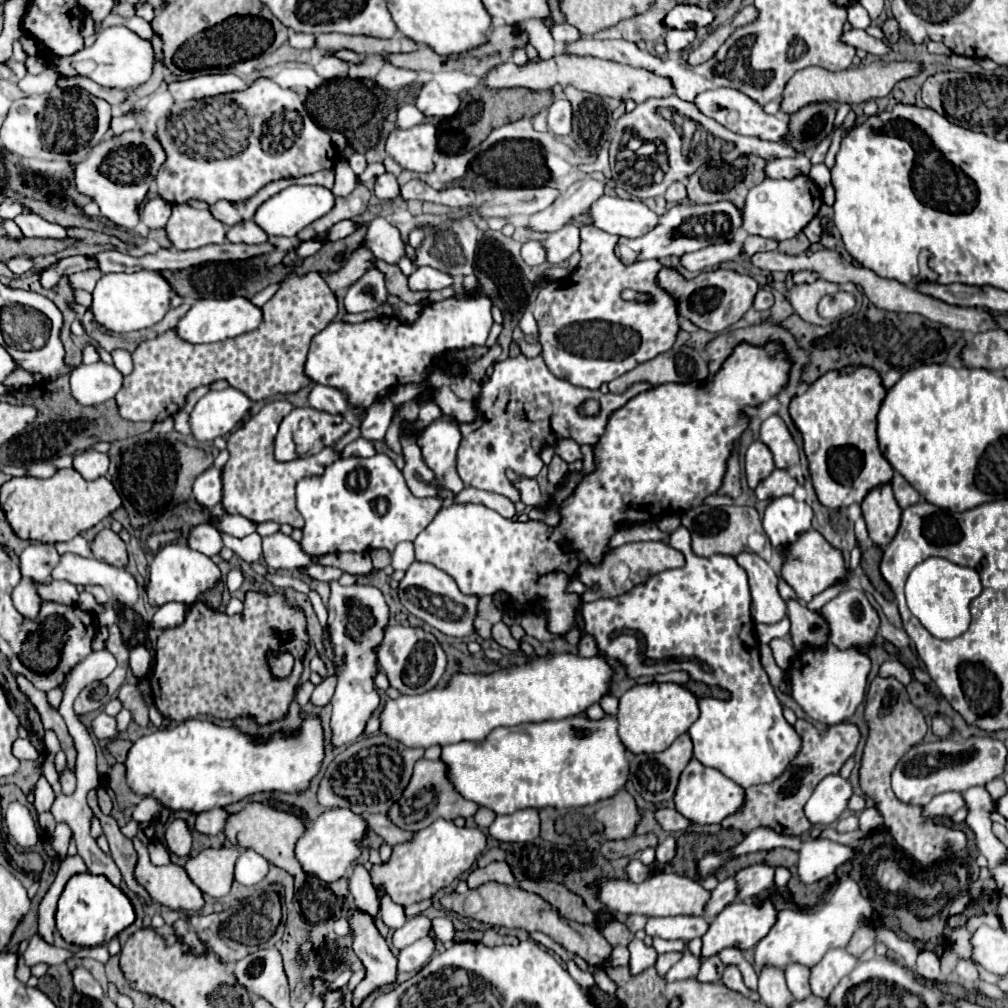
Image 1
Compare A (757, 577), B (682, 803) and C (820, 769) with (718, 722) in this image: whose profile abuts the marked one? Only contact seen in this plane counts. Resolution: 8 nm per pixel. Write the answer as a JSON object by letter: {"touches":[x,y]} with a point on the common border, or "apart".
{"A":{"touches":[748,586]},"B":{"touches":[719,771]},"C":{"touches":[787,766]}}

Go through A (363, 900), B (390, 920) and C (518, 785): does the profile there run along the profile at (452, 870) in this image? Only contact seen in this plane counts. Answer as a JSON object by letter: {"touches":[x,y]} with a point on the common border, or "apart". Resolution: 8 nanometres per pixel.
{"A":{"touches":[371,880]},"B":{"touches":[391,899]},"C":"apart"}

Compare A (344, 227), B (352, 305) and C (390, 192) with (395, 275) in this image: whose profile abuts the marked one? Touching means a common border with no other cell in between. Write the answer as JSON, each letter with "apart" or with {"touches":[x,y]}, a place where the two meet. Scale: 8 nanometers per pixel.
{"A":"apart","B":{"touches":[384,278]},"C":"apart"}

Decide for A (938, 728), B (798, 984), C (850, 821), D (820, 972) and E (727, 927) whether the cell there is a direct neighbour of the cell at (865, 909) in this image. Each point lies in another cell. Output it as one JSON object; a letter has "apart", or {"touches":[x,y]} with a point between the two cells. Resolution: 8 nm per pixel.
{"A":"apart","B":{"touches":[797,963]},"C":"apart","D":{"touches":[825,953]},"E":{"touches":[767,932]}}

